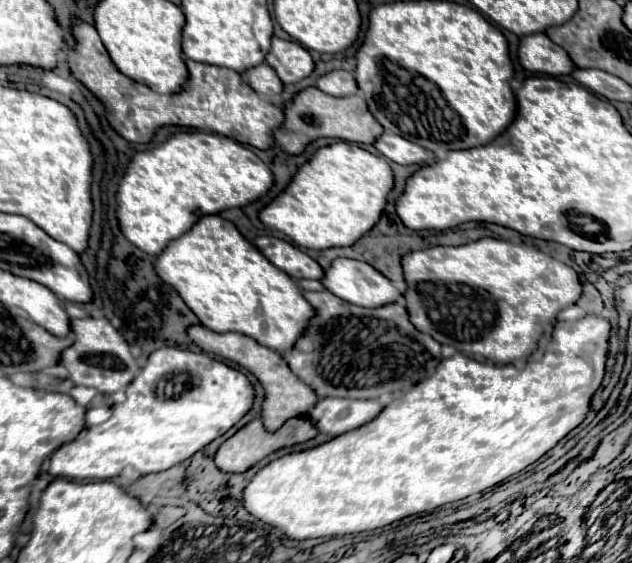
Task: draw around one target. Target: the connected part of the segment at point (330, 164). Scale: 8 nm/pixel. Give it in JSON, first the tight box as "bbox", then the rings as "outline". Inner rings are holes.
{"bbox":[258,142,394,250],"outline":[[[334,142],[314,150],[308,162],[304,162],[288,182],[286,190],[282,190],[276,198],[272,198],[260,212],[258,218],[264,226],[286,234],[302,248],[324,250],[332,246],[350,246],[354,240],[364,236],[380,218],[386,194],[392,190],[394,174],[386,162],[386,158],[378,154],[370,154],[352,142]]]}

